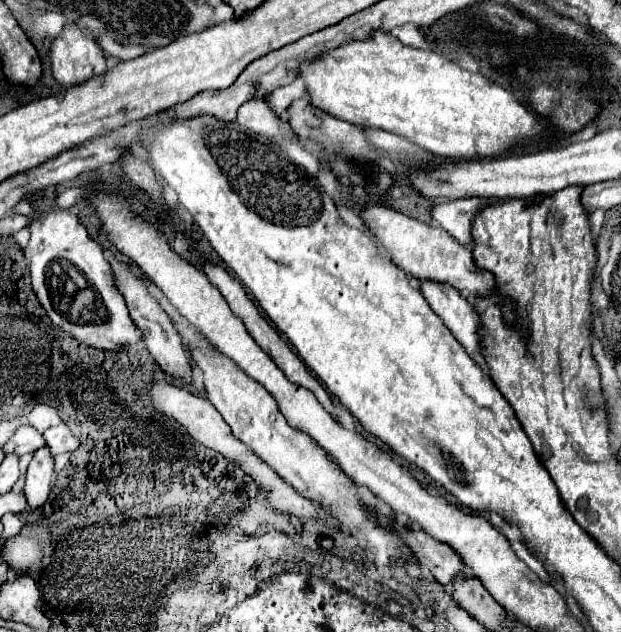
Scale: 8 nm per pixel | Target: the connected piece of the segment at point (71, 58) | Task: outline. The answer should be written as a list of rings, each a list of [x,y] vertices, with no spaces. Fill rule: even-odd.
[[[67,25],[51,45],[53,77],[59,85],[75,87],[107,71],[103,53],[93,37],[77,25]]]

